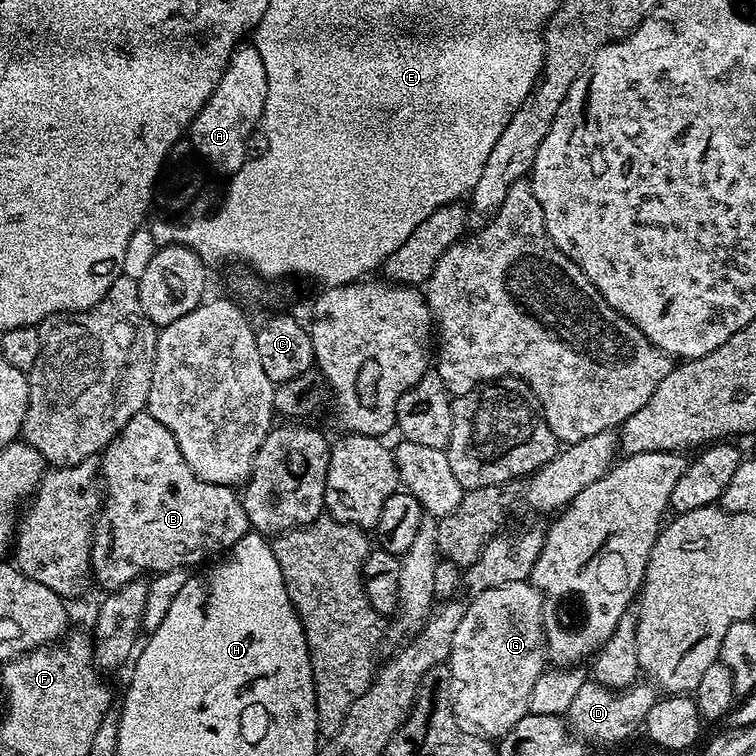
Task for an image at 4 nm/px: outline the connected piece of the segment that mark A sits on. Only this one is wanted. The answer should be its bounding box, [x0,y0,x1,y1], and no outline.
[190,46,268,178]

